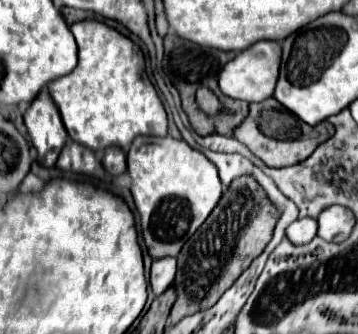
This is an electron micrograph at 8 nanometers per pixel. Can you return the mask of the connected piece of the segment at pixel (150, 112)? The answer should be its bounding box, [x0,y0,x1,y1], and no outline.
[48,21,166,157]

